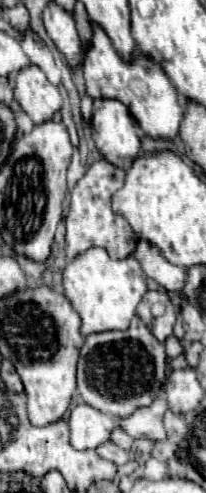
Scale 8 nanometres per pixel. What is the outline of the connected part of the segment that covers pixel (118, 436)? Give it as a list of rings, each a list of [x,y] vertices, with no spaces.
[[[119,428],[113,430],[111,440],[113,440],[119,448],[123,448],[123,450],[131,450],[131,446],[133,446],[133,442],[135,442],[135,440],[125,432],[125,430],[119,430]]]

